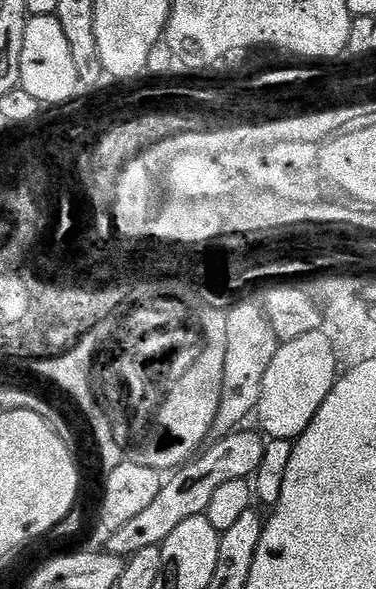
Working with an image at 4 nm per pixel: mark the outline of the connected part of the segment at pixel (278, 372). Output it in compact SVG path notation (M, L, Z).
M321 329L305 331L296 340L281 343L272 364L268 364L268 372L264 372L260 388L256 419L262 425L261 433L267 439L299 438L312 424L320 404L324 404L339 377L340 361Z

